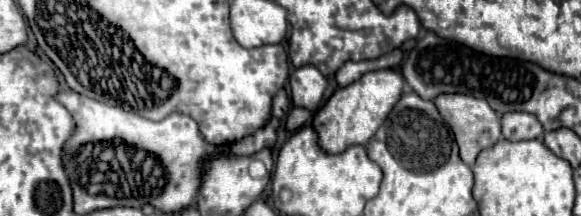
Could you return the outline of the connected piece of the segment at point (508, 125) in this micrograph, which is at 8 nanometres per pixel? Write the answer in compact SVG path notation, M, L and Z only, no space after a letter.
M504 113L502 115L502 135L508 141L536 139L542 135L540 121L530 113Z

